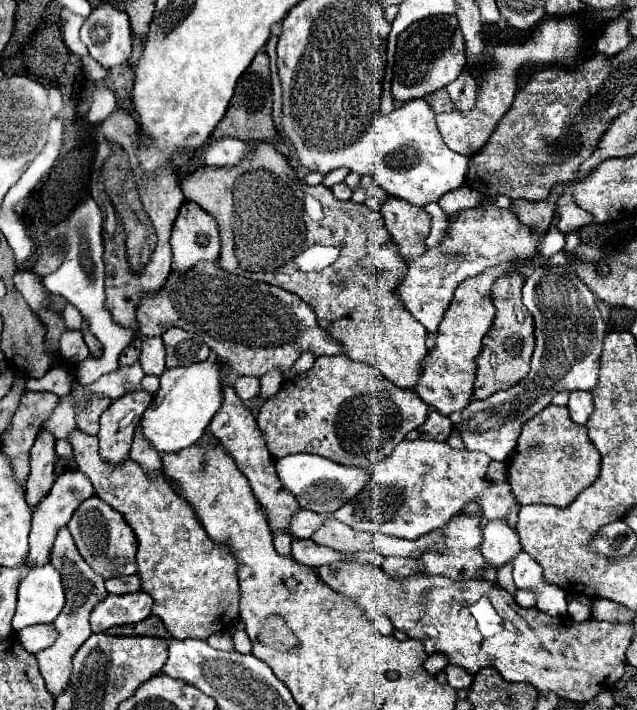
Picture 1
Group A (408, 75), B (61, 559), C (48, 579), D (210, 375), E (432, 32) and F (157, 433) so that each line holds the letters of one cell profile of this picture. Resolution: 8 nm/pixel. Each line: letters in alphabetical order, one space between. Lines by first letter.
A E
B
C
D F

